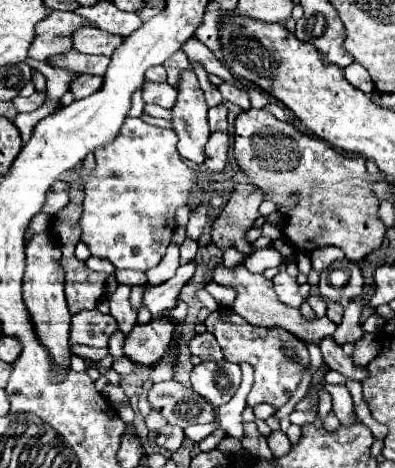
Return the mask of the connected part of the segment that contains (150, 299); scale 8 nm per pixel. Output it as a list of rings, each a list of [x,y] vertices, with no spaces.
[[[194,262],[180,266],[174,278],[170,278],[170,280],[164,282],[164,284],[158,284],[158,286],[148,288],[148,290],[144,292],[144,296],[142,296],[142,304],[144,304],[154,316],[162,314],[164,310],[174,308],[182,284],[186,284],[186,282],[192,278],[194,270],[196,270],[196,264],[194,264]]]

